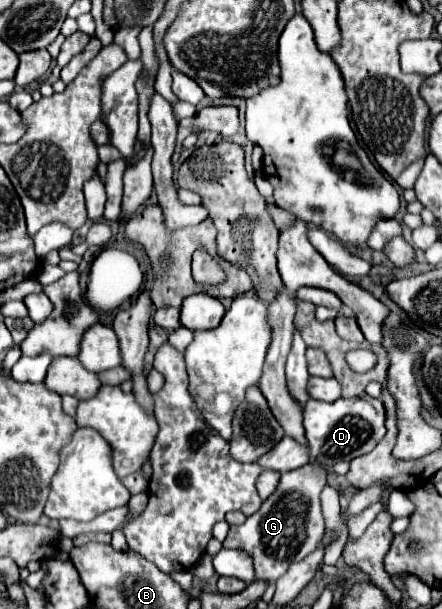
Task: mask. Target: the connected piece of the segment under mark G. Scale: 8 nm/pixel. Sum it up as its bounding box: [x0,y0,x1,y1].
[224,461,326,581]

